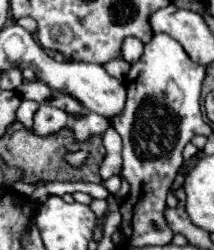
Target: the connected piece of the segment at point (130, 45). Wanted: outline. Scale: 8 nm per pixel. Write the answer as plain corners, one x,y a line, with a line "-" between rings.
128,37
122,43
122,57
128,63
136,63
136,59
140,59
140,55
142,55
142,47
144,47
144,43
140,43
140,39

